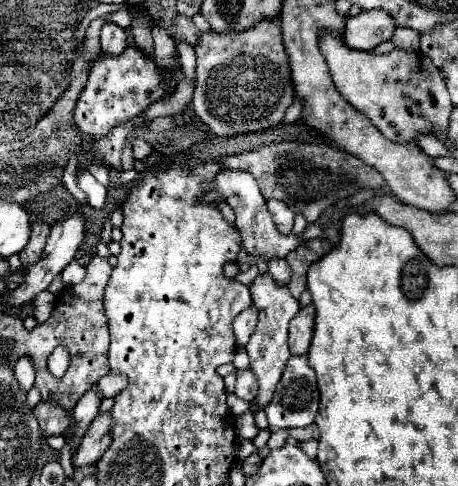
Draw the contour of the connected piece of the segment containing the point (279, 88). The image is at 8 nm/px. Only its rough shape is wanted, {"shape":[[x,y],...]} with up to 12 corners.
{"shape":[[279,21],[203,33],[193,111],[215,135],[295,99]]}

